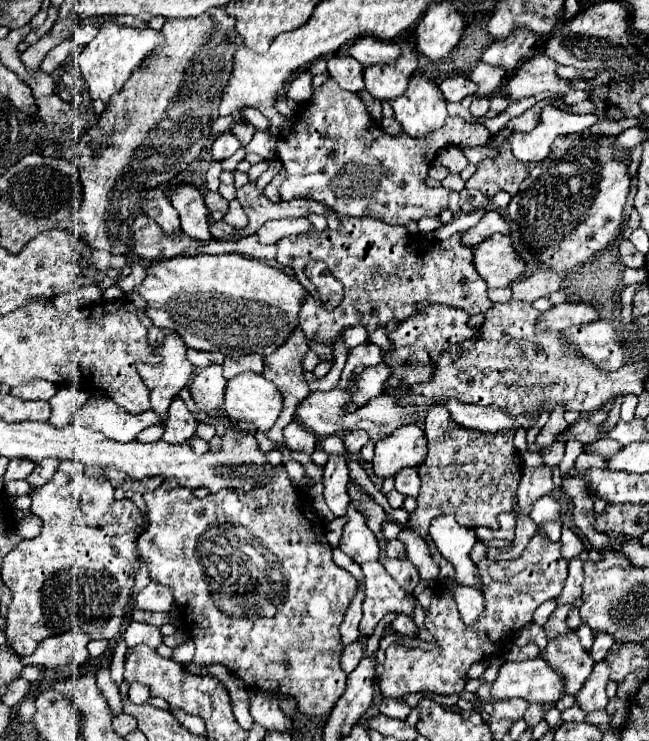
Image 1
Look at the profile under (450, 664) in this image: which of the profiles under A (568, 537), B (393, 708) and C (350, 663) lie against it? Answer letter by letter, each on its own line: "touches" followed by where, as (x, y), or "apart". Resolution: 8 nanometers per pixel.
A: touches (561, 554)
B: touches (391, 697)
C: apart

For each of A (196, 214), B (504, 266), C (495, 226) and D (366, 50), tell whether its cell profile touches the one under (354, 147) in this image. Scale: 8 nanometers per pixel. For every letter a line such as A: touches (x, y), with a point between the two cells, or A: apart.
A: apart
B: apart
C: apart
D: apart

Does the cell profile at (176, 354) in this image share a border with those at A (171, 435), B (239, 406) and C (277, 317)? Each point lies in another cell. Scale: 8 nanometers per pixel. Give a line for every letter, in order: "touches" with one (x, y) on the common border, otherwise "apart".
A: touches (168, 409)
B: apart
C: touches (177, 335)

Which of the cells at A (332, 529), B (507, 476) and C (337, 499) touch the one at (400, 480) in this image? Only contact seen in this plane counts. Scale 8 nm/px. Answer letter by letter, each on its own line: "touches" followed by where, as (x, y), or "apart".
A: apart
B: touches (420, 482)
C: apart

